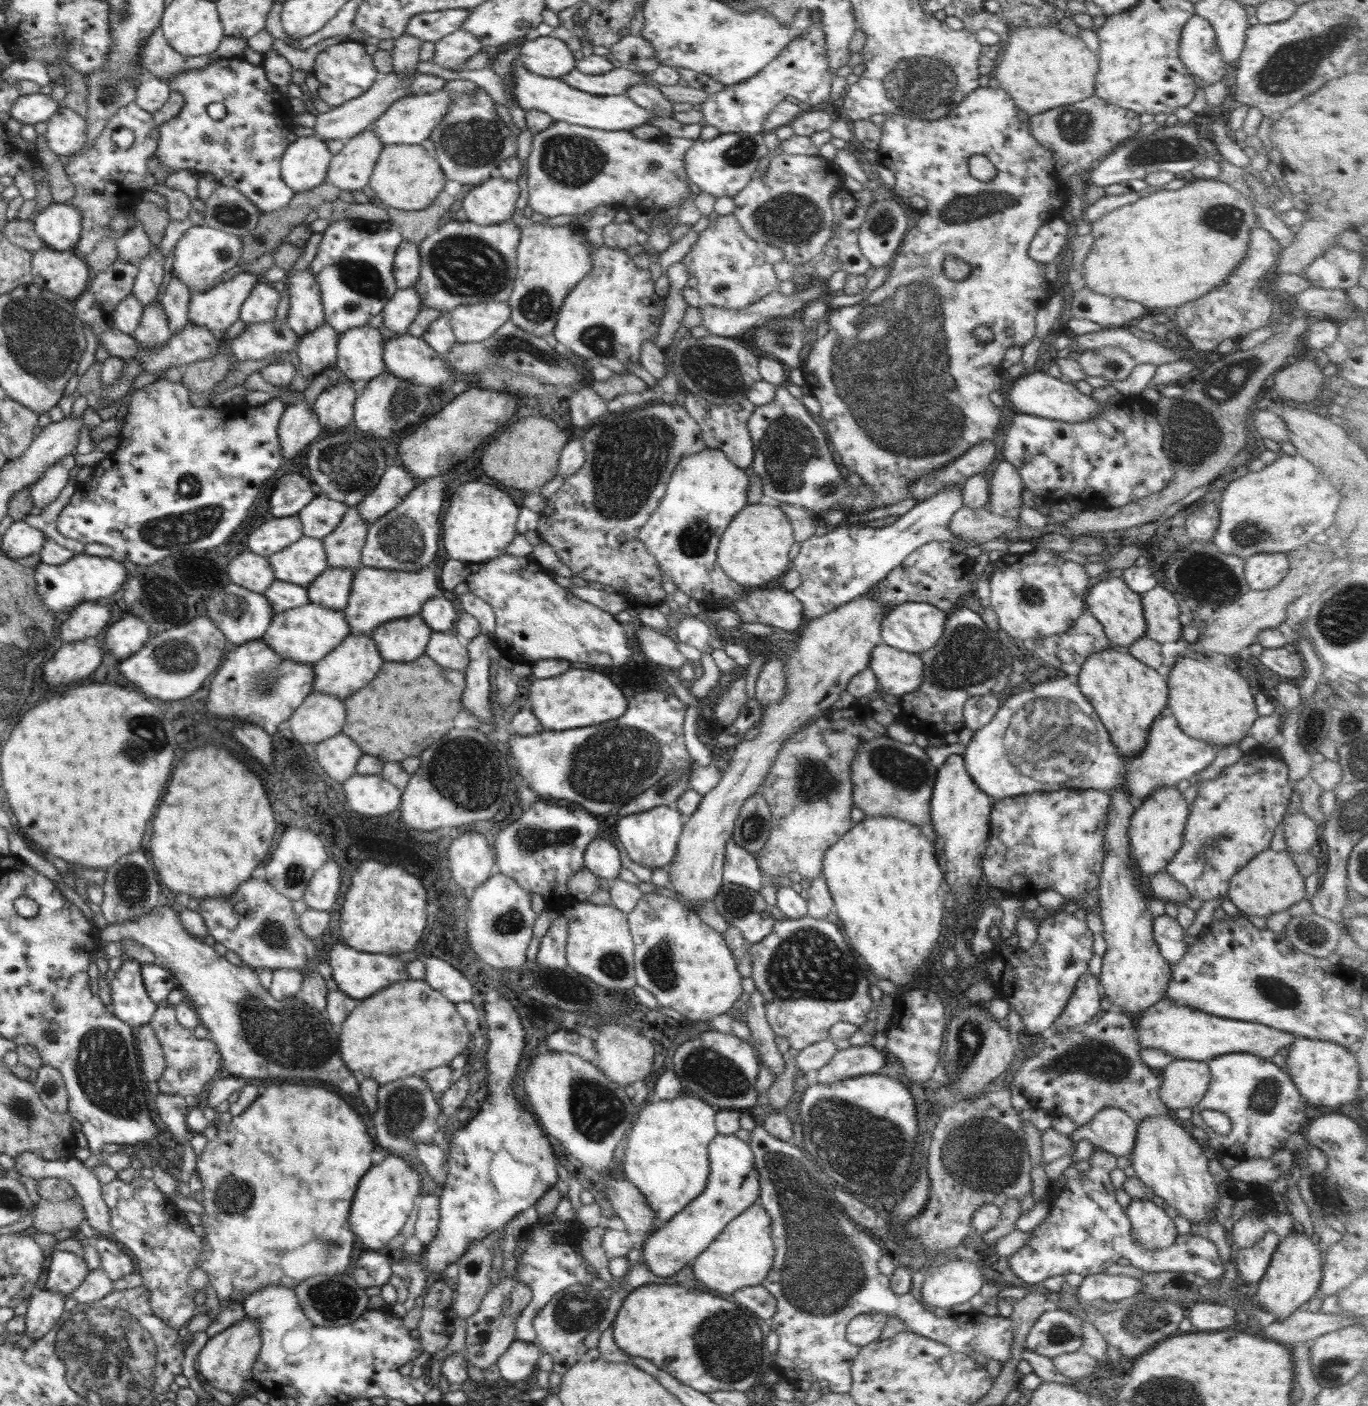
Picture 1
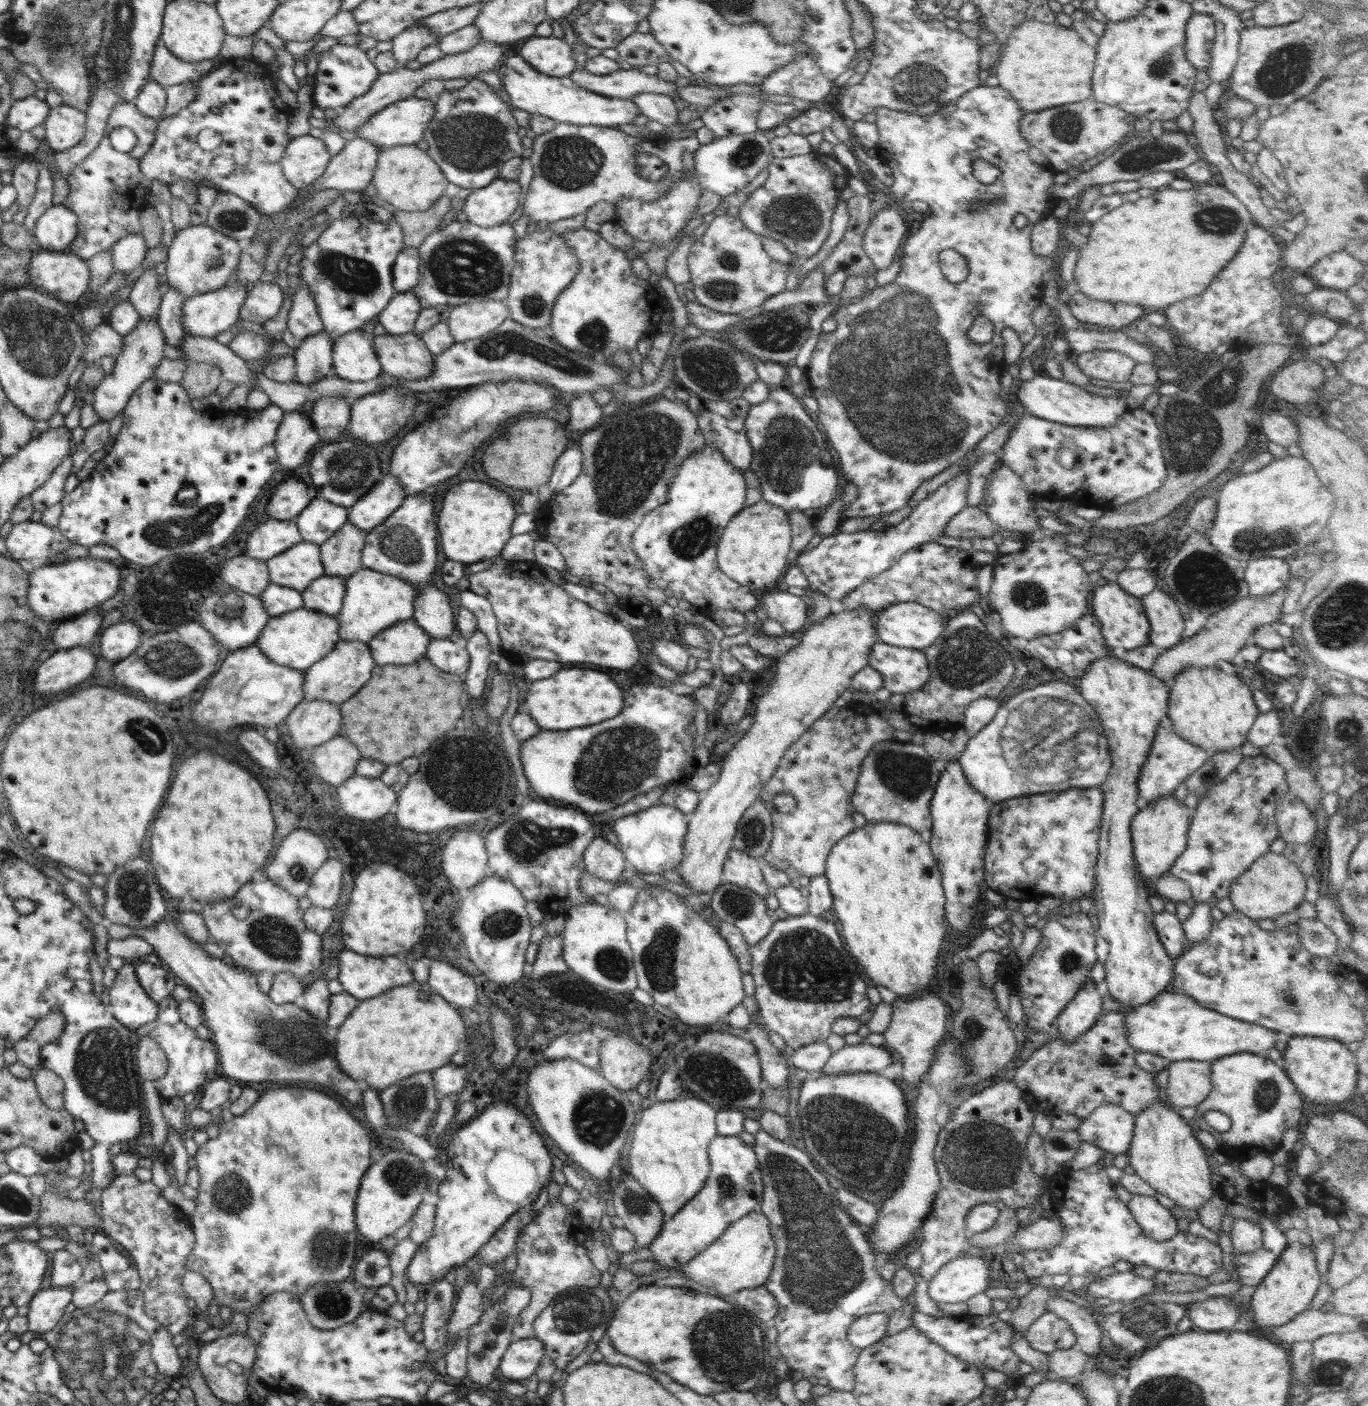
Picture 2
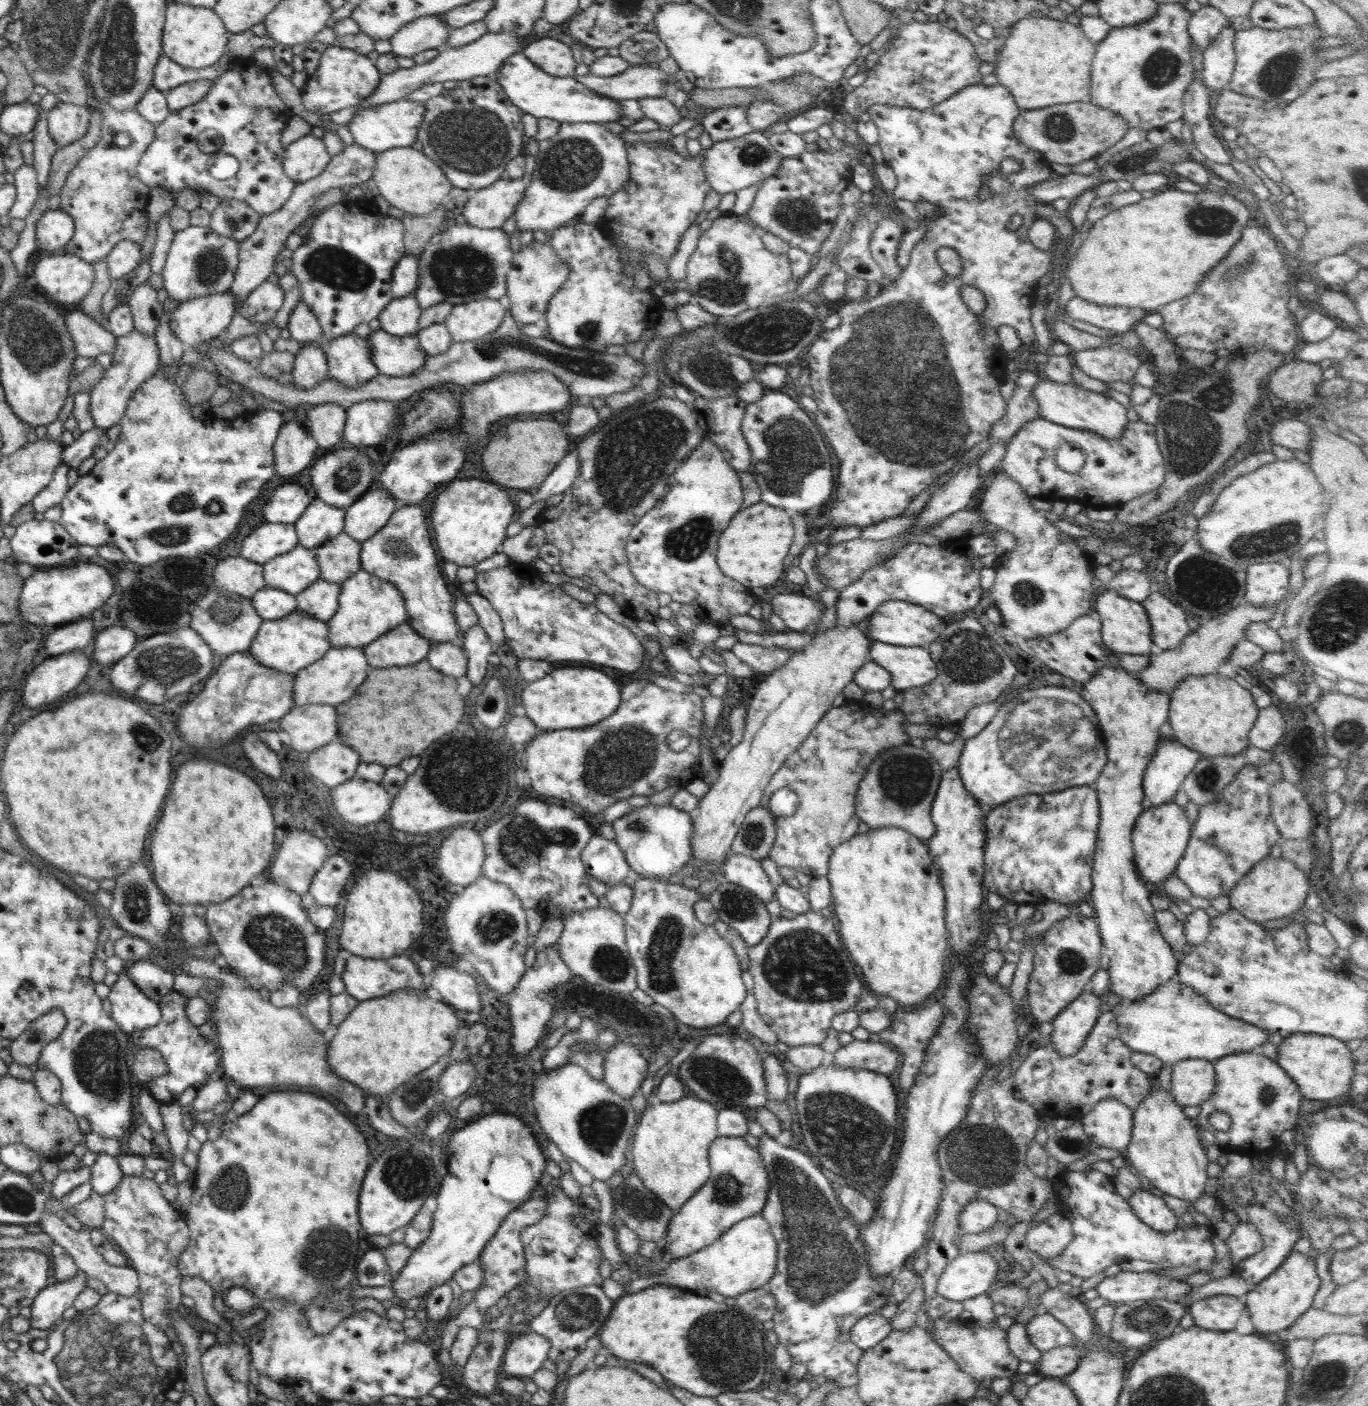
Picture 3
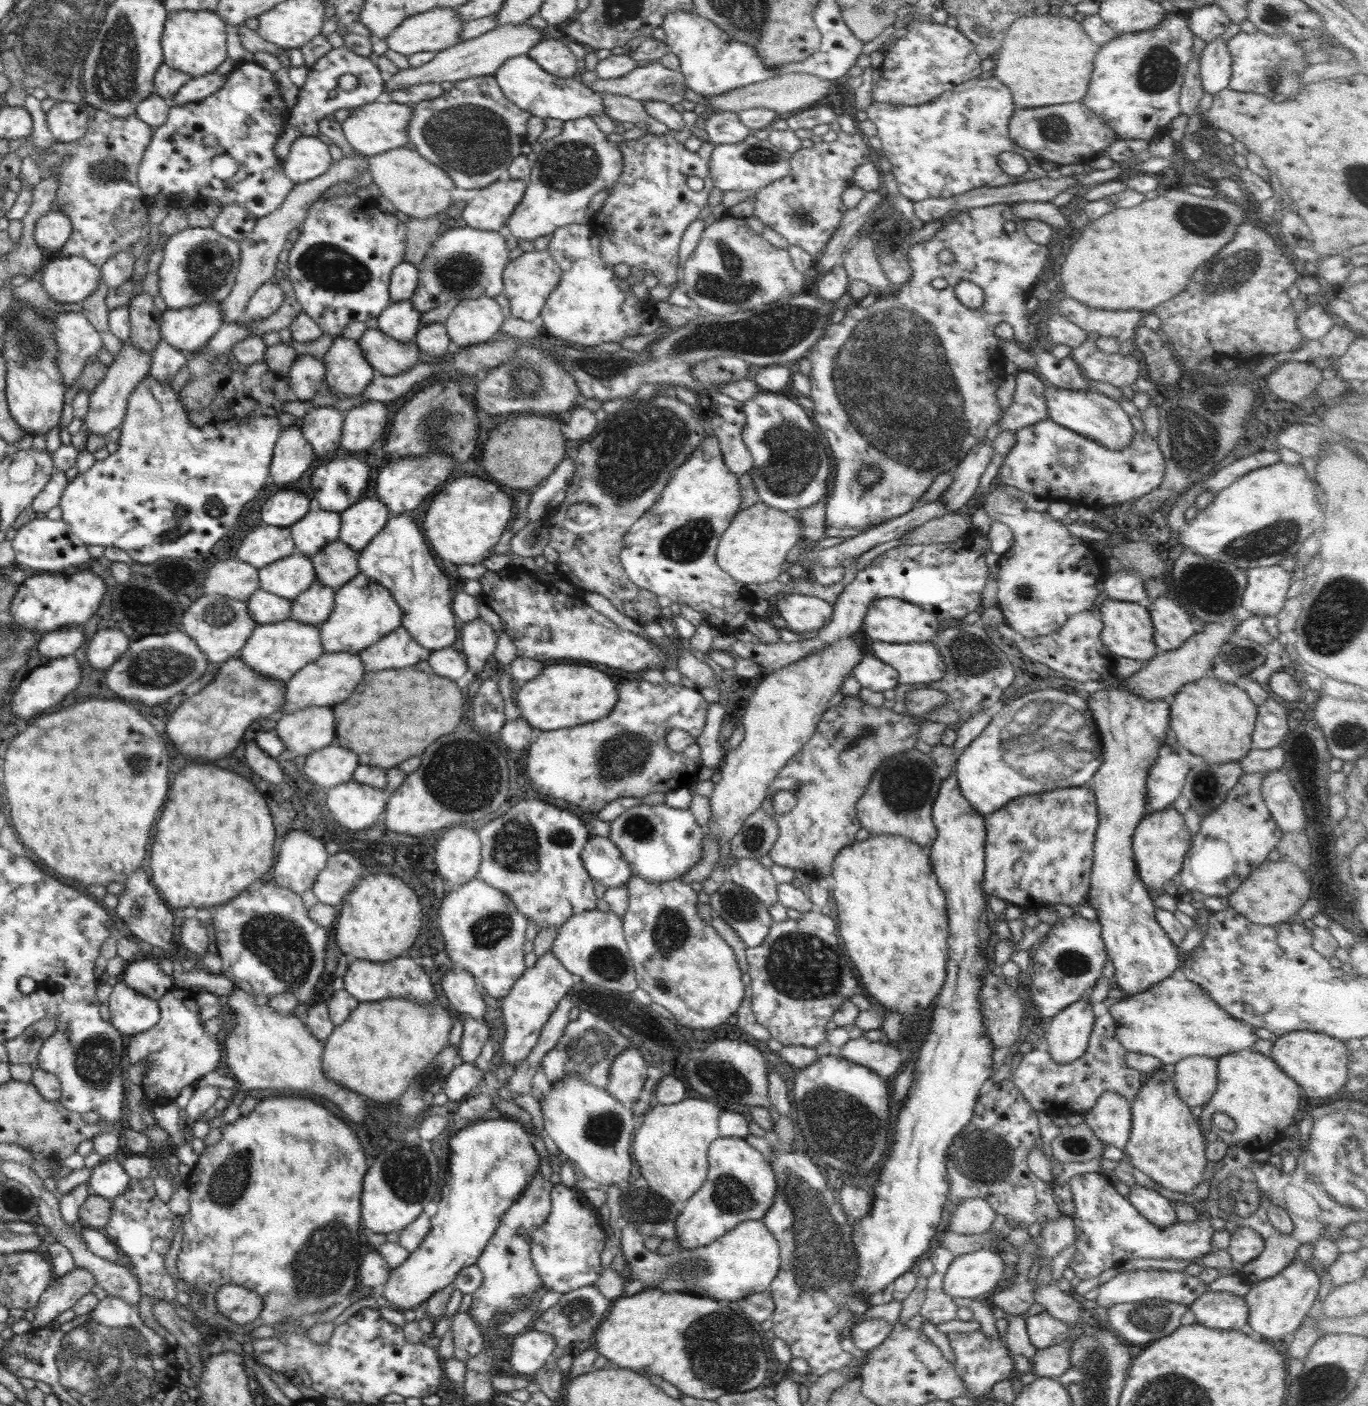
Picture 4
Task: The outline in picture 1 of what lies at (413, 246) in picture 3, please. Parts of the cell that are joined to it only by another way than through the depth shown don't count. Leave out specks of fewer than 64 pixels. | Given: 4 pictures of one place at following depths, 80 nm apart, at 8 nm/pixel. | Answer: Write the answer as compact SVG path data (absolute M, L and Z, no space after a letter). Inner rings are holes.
M443 190L434 199L433 204L420 211L397 210L381 201L378 206L388 213L390 221L399 226L404 241L421 243L426 236L440 228L444 221L442 218L448 218L455 199L454 196Z

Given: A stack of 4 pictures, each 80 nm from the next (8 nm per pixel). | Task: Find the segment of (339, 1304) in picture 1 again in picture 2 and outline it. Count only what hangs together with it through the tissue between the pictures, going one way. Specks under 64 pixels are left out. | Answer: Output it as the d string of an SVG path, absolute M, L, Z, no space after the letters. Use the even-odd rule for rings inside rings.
M352 1278L338 1282L319 1282L299 1294L307 1319L314 1328L334 1330L354 1322L362 1310L364 1299Z

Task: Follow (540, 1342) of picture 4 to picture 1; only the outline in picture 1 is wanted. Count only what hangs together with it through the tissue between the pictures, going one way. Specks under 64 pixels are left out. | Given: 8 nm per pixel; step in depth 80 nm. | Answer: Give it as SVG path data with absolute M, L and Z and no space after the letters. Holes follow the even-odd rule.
M514 1340L498 1358L498 1368L504 1381L513 1384L518 1381L529 1380L532 1373L537 1370L537 1363L542 1352L534 1343Z

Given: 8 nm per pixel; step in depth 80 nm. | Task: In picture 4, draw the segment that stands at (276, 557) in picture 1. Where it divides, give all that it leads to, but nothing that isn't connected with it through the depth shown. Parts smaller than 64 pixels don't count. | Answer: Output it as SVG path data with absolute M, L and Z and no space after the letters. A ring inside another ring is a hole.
M295 553L259 569L259 588L293 601L317 579L312 561Z

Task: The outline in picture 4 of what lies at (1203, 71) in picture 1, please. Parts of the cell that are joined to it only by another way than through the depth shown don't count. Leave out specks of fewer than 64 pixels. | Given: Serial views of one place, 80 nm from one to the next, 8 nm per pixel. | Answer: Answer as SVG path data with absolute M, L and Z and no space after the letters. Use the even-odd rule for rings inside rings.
M1206 5L1195 9L1187 16L1194 37L1199 37L1206 43L1222 36L1231 23L1227 14L1216 5Z

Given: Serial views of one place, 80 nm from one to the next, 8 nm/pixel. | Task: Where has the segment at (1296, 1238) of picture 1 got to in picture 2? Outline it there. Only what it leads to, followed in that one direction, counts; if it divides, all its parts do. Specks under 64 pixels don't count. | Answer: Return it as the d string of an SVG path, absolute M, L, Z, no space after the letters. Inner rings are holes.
M1299 1241L1286 1245L1275 1265L1256 1286L1246 1306L1254 1311L1258 1326L1276 1328L1290 1322L1297 1314L1304 1312L1323 1281L1316 1269L1313 1247L1302 1245Z

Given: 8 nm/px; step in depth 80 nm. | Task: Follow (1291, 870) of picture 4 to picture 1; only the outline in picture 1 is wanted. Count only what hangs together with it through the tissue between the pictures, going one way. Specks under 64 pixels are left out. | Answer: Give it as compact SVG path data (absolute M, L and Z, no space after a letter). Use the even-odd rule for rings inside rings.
M1272 848L1260 851L1234 874L1228 890L1228 899L1236 905L1239 913L1266 919L1275 913L1288 910L1305 896L1305 879L1288 850L1278 852Z

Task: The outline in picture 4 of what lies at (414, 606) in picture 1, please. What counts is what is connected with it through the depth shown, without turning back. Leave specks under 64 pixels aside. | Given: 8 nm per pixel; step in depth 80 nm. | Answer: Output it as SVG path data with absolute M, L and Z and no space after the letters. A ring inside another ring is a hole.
M358 573L335 590L335 605L330 616L319 625L323 653L359 653L401 625L402 609L392 593L379 582Z

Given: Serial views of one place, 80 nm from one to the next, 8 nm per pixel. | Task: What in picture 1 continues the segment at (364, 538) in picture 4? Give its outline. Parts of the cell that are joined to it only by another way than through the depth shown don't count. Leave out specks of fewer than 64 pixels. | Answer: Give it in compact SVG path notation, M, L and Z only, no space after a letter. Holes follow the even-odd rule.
M394 464L385 469L376 488L356 508L367 524L373 523L396 509L399 502L415 486L415 479L406 472L406 468Z

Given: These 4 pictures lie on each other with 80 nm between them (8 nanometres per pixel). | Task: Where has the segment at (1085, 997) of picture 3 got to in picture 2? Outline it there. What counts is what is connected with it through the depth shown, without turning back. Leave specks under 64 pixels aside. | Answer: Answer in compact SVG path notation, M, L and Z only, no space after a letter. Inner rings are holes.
M1090 978L1086 979L1076 996L1056 1018L1059 1038L1069 1043L1074 1042L1080 1034L1086 1034L1100 1016L1104 999L1104 994L1098 990L1095 982Z

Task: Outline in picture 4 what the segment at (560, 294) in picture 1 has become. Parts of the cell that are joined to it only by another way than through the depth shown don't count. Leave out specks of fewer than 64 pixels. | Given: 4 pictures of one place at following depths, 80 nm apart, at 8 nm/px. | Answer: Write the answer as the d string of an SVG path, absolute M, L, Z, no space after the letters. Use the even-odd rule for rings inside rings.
M547 250L524 251L518 258L510 260L503 272L503 295L508 298L512 316L528 322L539 322L544 303L558 286L561 274L562 269Z

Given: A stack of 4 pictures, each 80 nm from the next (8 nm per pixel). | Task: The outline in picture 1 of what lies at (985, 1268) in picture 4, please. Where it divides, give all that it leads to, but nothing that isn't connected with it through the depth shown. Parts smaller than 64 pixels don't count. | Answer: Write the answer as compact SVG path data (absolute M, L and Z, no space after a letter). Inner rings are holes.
M951 1260L924 1274L921 1302L924 1307L967 1307L972 1296L979 1293L982 1284L984 1278L976 1263Z

